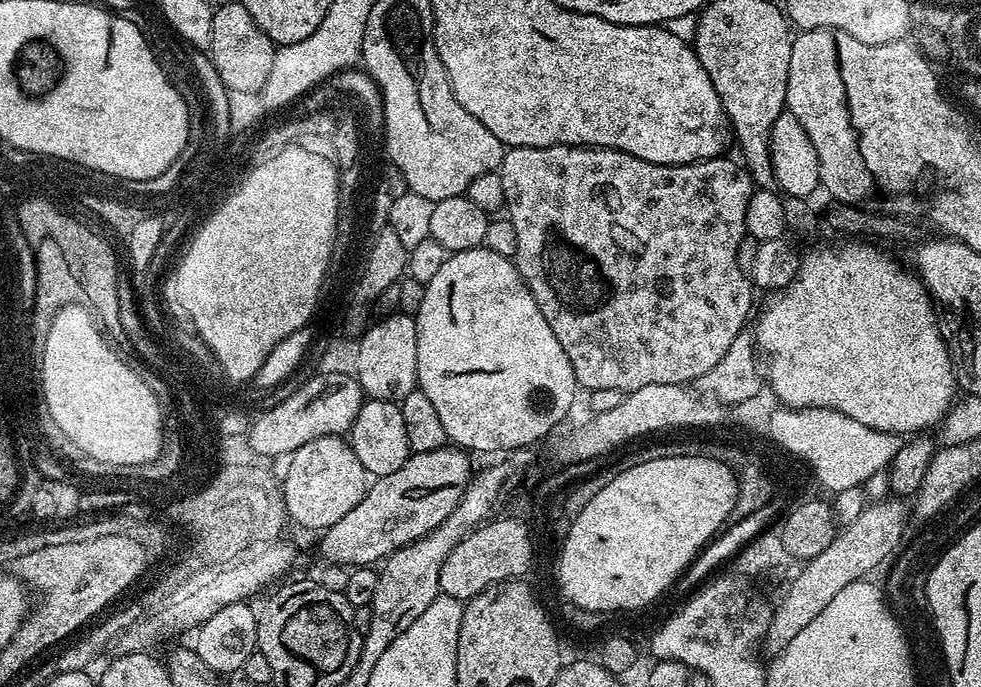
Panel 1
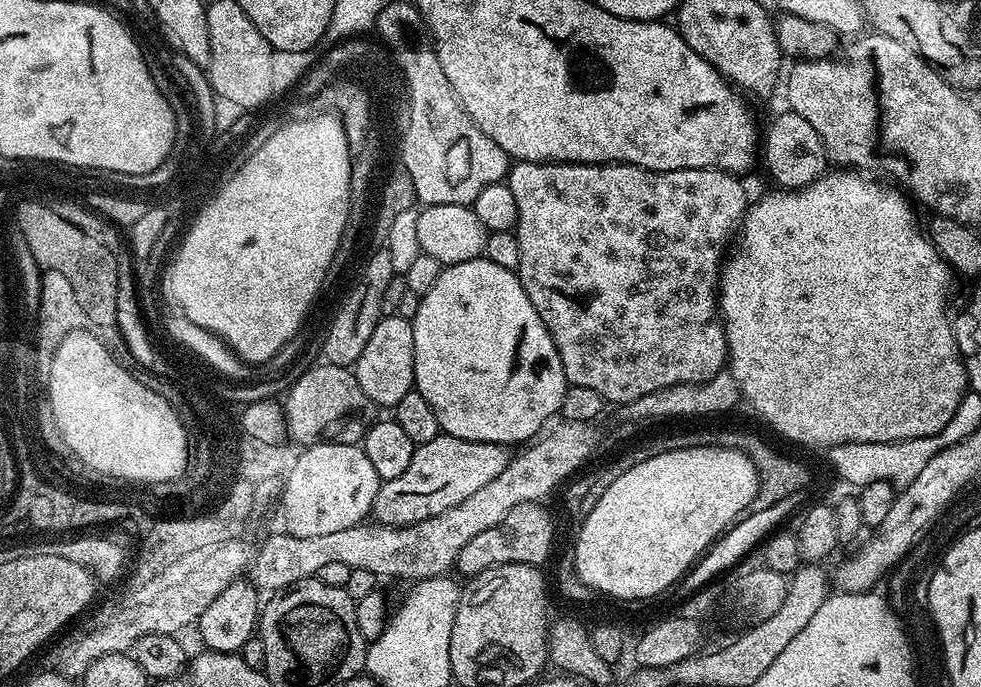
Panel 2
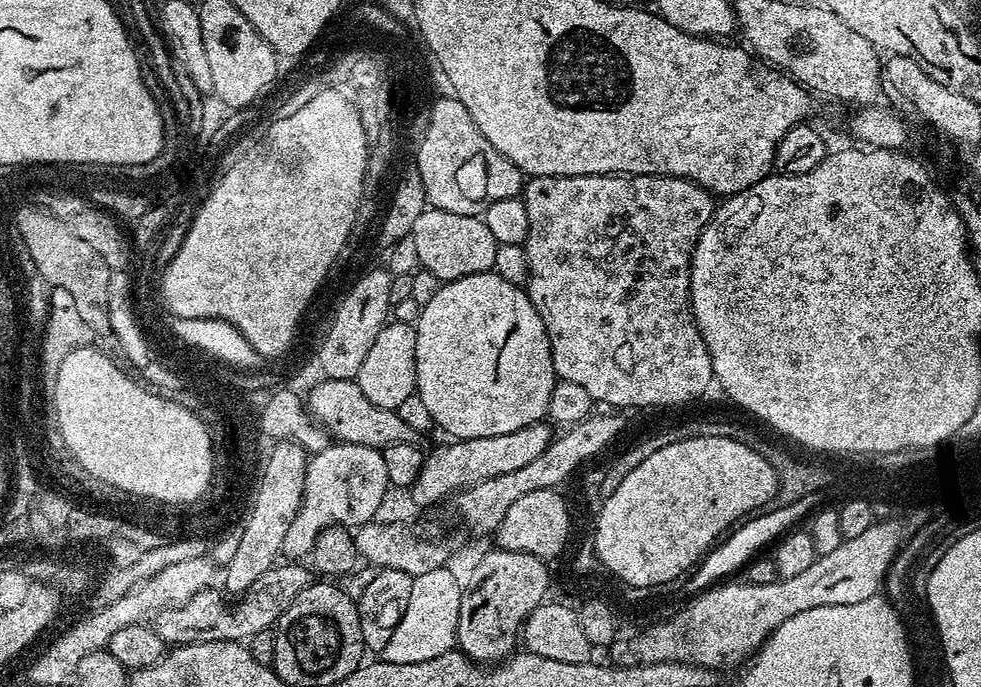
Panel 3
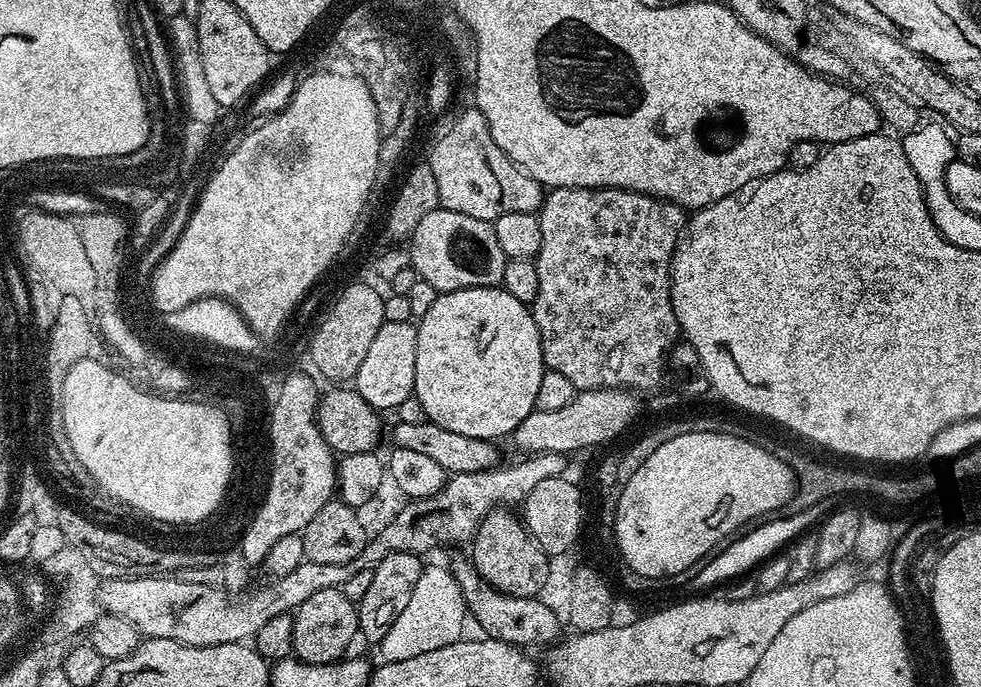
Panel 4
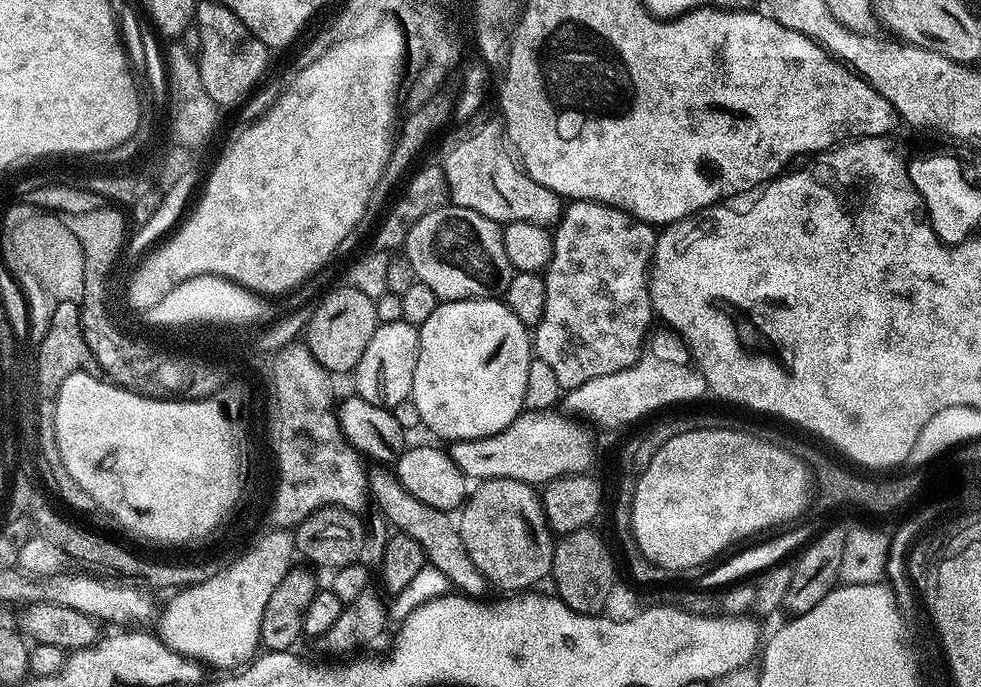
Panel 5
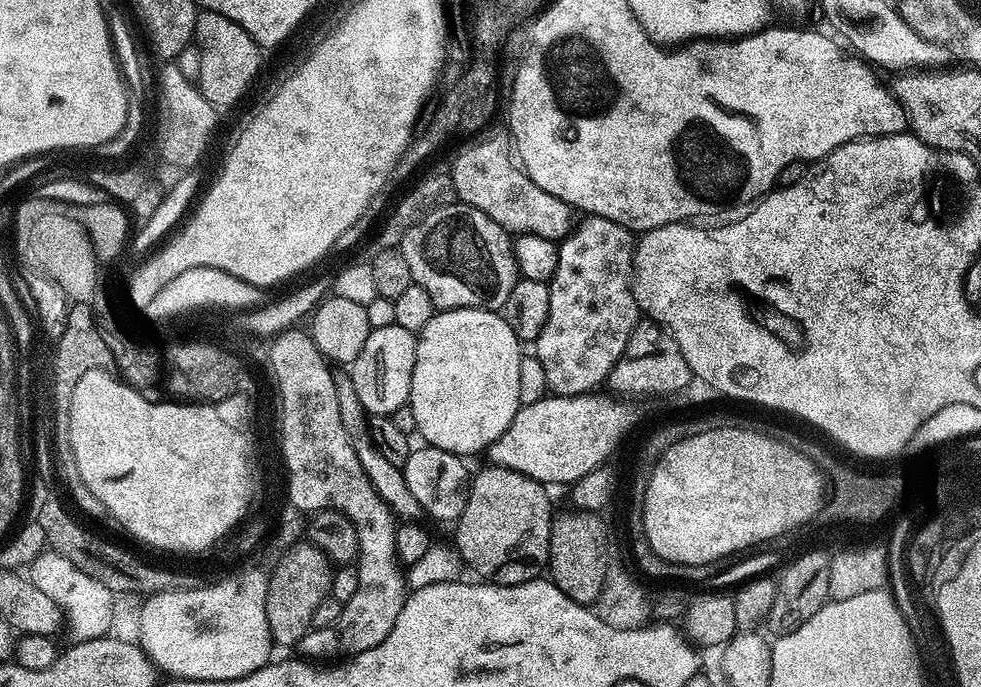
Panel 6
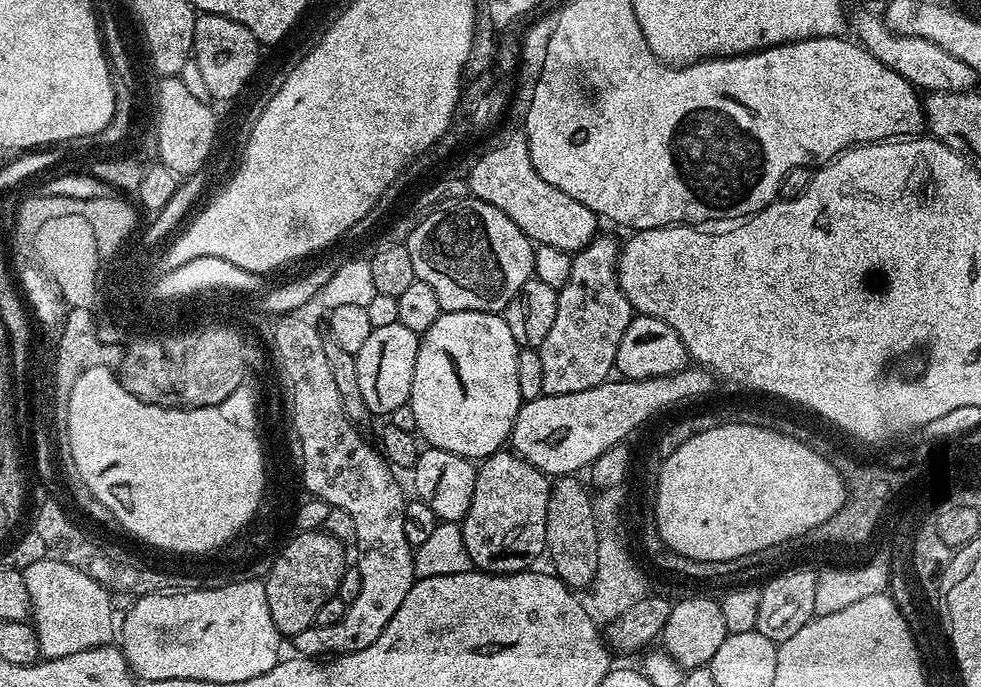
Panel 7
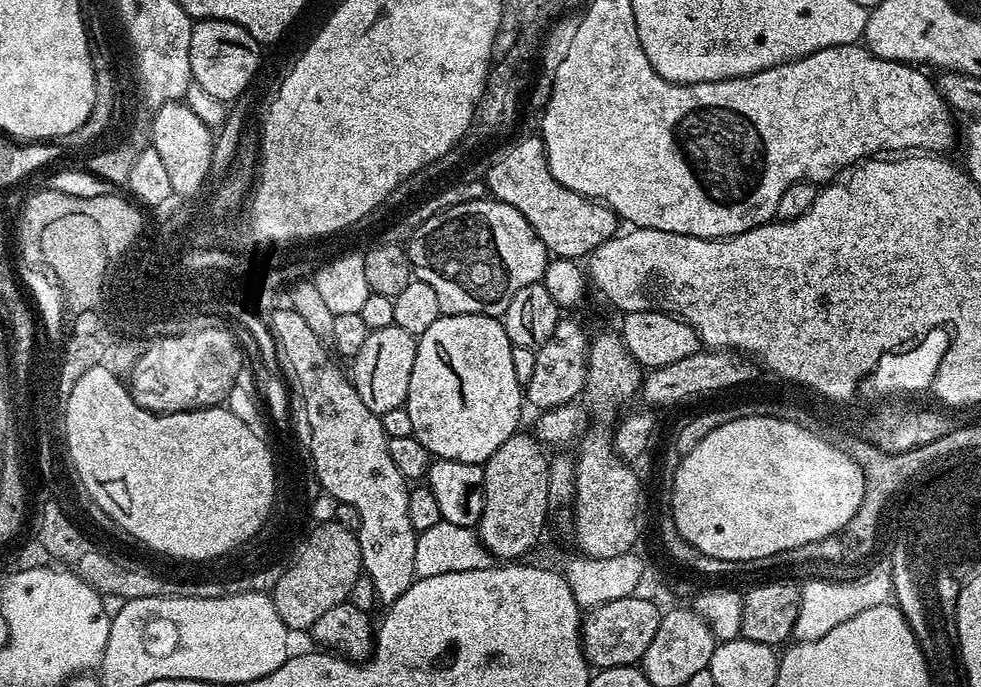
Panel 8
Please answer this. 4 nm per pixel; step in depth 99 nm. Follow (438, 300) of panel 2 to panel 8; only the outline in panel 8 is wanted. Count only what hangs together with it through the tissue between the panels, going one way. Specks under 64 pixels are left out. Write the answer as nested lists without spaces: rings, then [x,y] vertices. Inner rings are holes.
[[[442,314],[436,319],[434,326],[430,326],[430,330],[426,330],[419,336],[416,341],[414,370],[410,374],[410,390],[408,391],[406,407],[410,414],[410,422],[414,422],[412,435],[418,442],[422,442],[422,446],[426,446],[426,450],[433,457],[483,465],[484,461],[490,458],[490,454],[494,454],[494,450],[498,450],[498,446],[502,446],[502,442],[506,442],[506,438],[513,436],[521,427],[520,400],[522,404],[522,385],[515,376],[514,363],[511,358],[512,348],[513,344],[506,334],[503,323],[494,316],[449,316]]]

